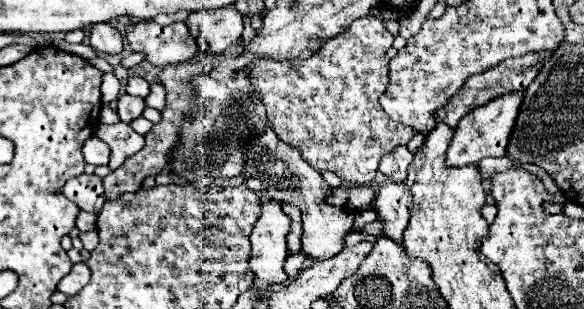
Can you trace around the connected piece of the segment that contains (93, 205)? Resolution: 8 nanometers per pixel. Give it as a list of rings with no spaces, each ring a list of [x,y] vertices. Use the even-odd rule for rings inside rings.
[[[82,173],[74,179],[70,179],[62,193],[74,201],[82,211],[88,213],[98,213],[102,203],[104,203],[104,187],[102,187],[102,179],[98,175],[88,175]]]

